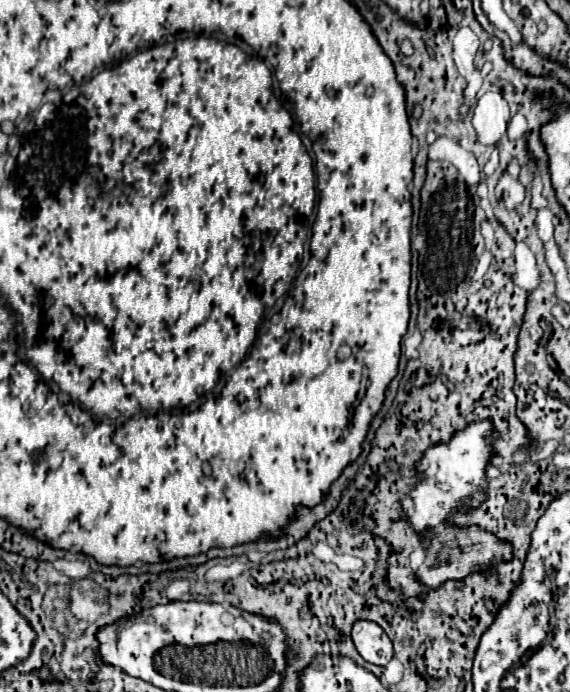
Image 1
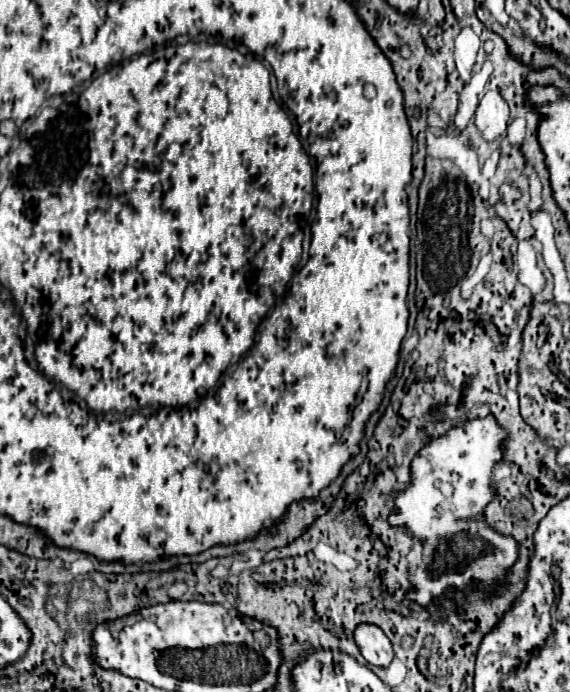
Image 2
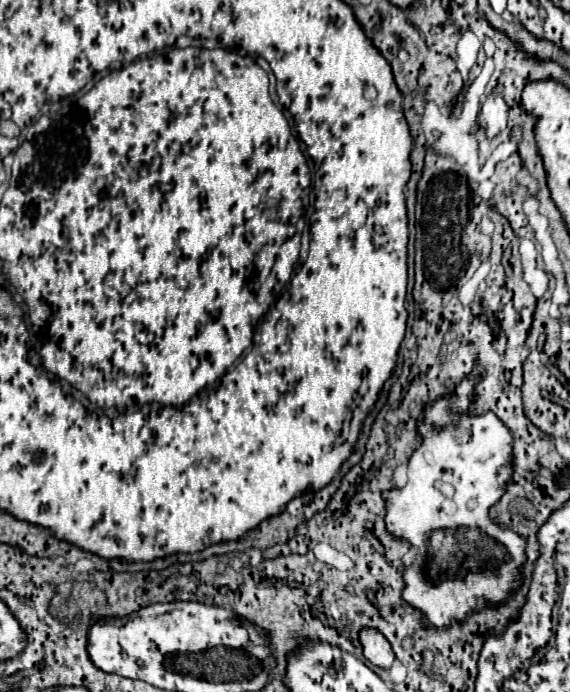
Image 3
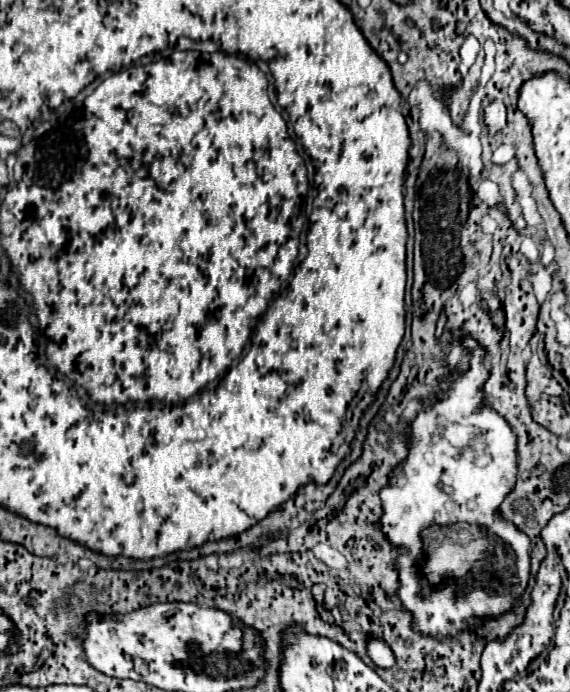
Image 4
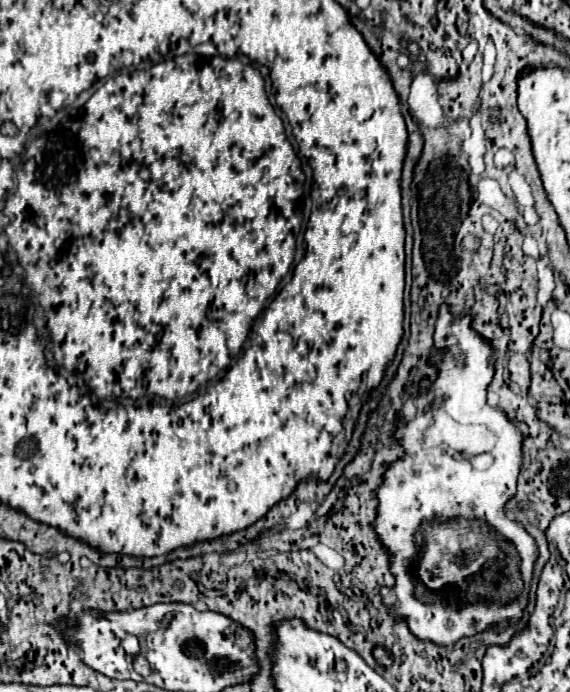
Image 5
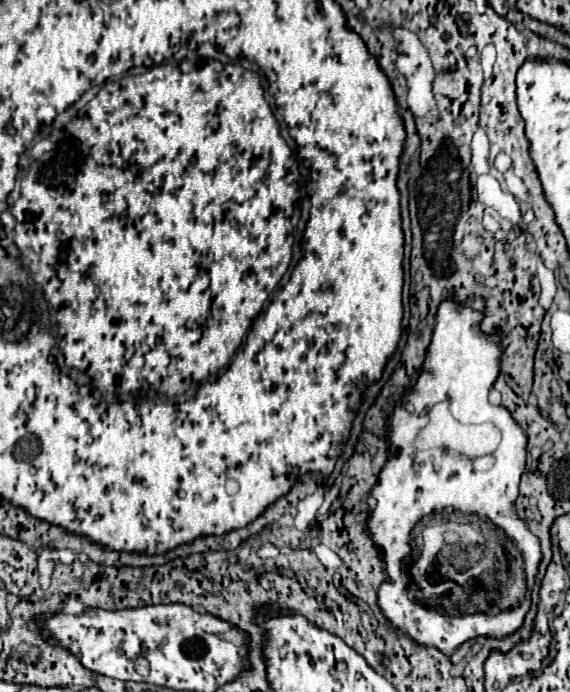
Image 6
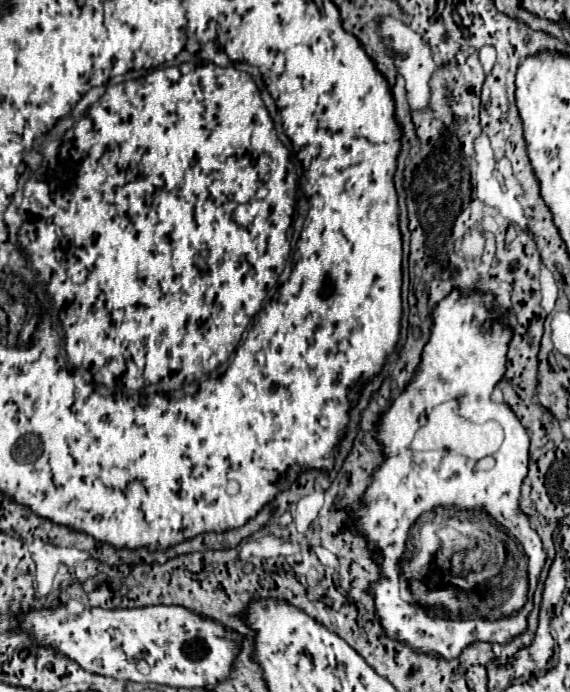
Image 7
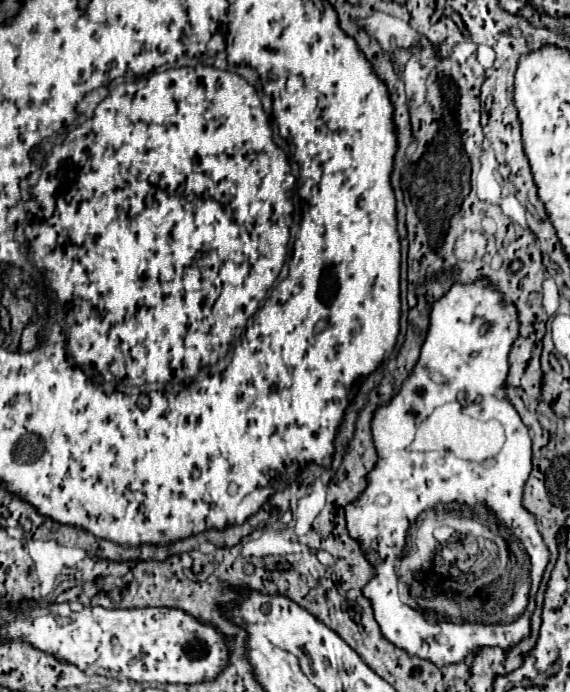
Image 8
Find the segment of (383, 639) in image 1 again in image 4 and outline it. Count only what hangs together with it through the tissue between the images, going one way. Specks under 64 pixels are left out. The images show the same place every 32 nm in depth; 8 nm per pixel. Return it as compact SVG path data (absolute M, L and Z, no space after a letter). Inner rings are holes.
M370 636L368 638L368 644L366 644L366 654L368 658L380 666L380 668L392 668L396 664L396 658L392 656L392 650L388 648L388 644L376 636Z

